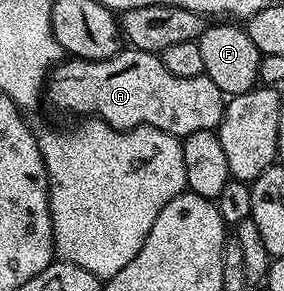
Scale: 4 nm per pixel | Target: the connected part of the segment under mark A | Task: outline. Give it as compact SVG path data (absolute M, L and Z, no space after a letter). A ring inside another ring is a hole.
M121 49L118 54L109 59L74 59L65 58L52 68L46 80L46 99L53 103L60 111L81 111L84 117L99 117L104 122L109 123L116 131L129 131L135 127L153 127L154 129L162 129L168 131L171 135L183 137L190 133L198 133L199 131L216 131L219 128L222 117L224 116L224 105L226 96L218 89L218 85L214 85L214 81L210 81L208 75L199 75L198 77L174 77L174 73L170 73L170 69L166 69L166 65L162 65L159 54L150 51L137 51L135 49Z

